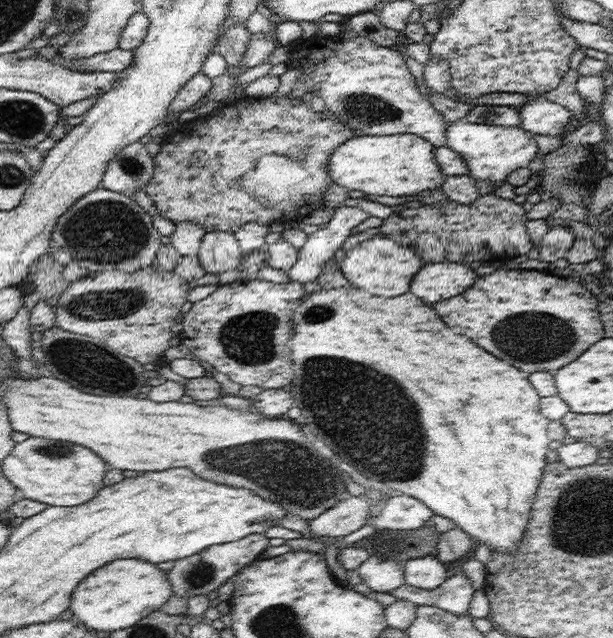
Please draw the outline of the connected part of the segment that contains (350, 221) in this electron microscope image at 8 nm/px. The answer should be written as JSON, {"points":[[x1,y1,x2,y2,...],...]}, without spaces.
{"points":[[337,207,327,223,313,234,308,234,307,243,298,251,296,264,287,271,291,281,301,284,317,282,327,262,333,261,355,226,370,215,359,207]]}

